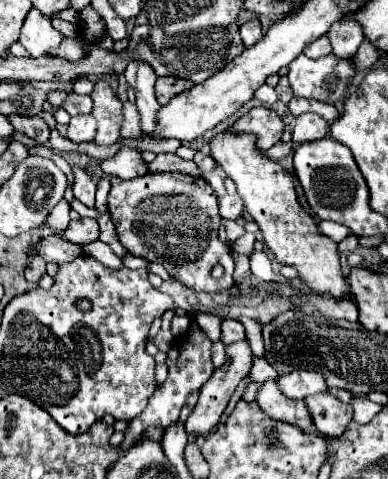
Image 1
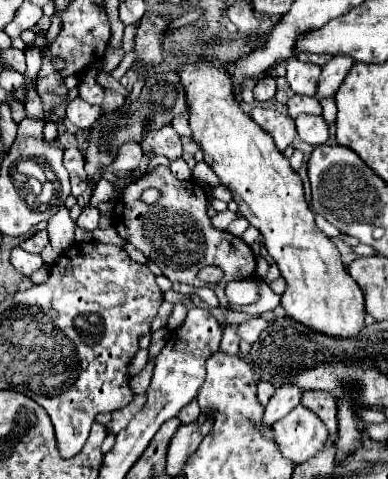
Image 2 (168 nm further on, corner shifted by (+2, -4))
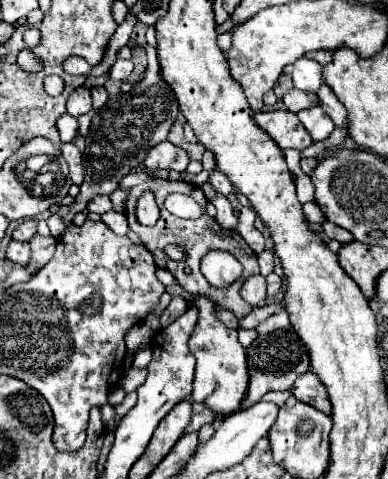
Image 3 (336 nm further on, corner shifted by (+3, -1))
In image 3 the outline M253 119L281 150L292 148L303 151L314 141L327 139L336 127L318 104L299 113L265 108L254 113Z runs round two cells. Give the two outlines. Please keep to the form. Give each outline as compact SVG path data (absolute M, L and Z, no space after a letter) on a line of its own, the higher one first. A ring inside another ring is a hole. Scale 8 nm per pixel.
M318 104L309 109L302 109L296 115L313 142L327 139L336 127L329 115L326 115Z
M265 108L254 113L253 119L281 150L292 148L303 151L314 143L296 113L289 110Z

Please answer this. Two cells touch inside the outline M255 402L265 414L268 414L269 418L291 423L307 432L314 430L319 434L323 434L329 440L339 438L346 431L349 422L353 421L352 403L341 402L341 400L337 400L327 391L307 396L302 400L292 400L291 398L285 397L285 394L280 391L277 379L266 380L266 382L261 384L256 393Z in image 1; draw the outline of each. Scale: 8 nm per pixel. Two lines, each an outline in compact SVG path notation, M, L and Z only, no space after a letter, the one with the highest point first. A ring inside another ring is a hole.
M277 379L263 382L256 393L255 402L273 420L288 422L304 431L313 431L313 423L304 400L292 400L280 391Z
M324 391L303 399L312 419L314 431L323 434L326 439L339 438L344 434L350 421L353 421L352 403L337 400Z

